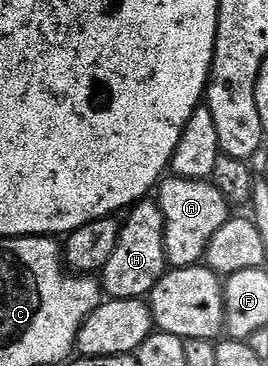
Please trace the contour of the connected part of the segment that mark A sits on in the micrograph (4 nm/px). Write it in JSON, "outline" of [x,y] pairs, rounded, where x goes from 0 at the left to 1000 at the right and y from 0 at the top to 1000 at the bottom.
{"outline":[[[616,484],[590,503],[590,552],[612,596],[612,667],[631,732],[724,730],[757,710],[784,648],[843,615],[858,557],[802,500],[772,489]]]}

